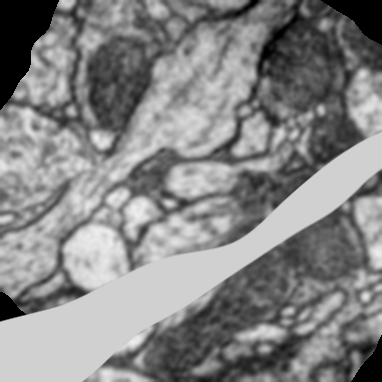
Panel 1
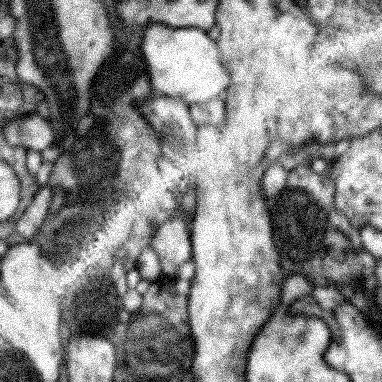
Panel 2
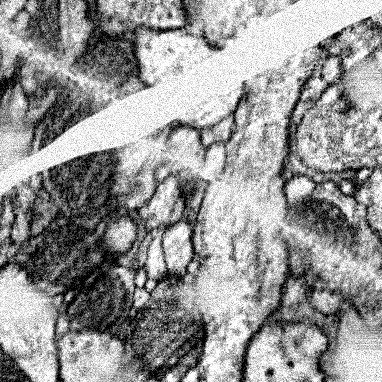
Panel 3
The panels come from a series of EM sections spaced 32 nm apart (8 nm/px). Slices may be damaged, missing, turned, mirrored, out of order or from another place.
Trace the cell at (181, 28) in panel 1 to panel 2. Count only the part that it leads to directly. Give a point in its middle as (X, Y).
(296, 286)

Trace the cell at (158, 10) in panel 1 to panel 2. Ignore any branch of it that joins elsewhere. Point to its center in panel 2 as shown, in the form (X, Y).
(327, 298)

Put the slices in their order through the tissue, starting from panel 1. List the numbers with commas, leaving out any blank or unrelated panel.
1, 3, 2

